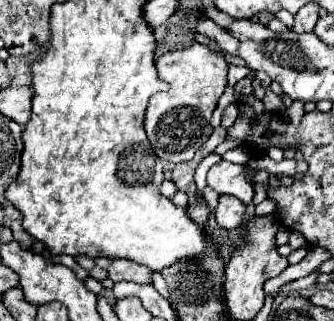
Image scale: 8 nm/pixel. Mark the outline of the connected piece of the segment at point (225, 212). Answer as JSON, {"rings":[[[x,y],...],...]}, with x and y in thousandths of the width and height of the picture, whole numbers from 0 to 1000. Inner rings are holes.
{"rings":[[[659,607],[653,620],[653,645],[641,657],[641,676],[647,676],[647,695],[671,713],[707,713],[725,701],[731,688],[731,632],[689,614],[689,607]]]}

